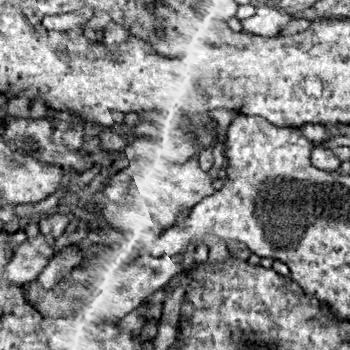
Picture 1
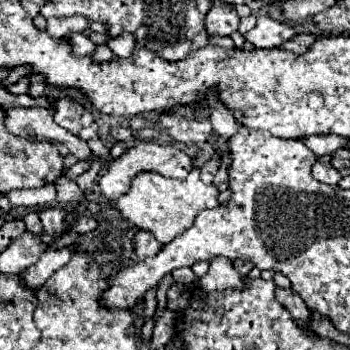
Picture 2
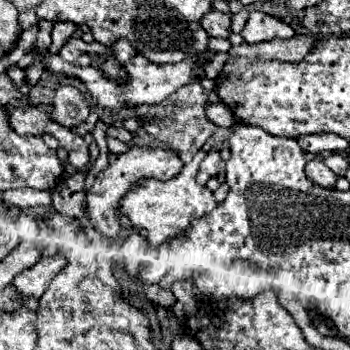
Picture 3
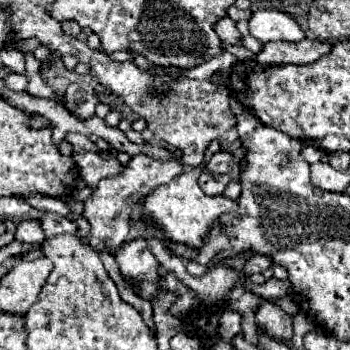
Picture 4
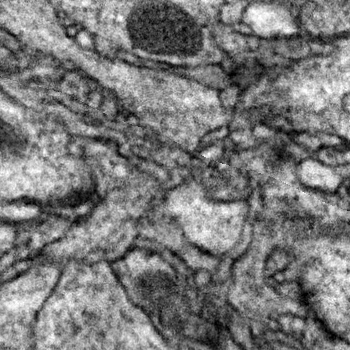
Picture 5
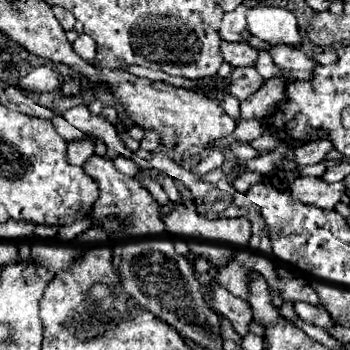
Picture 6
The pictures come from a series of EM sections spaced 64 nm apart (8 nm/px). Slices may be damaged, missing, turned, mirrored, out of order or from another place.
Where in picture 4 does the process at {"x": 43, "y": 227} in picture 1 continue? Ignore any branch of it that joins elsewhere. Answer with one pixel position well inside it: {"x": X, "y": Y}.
{"x": 81, "y": 335}

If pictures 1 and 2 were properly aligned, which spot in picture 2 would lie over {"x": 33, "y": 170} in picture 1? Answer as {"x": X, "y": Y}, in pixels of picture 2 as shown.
{"x": 31, "y": 157}

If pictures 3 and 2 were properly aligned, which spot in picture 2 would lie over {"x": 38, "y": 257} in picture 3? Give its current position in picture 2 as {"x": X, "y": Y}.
{"x": 32, "y": 257}

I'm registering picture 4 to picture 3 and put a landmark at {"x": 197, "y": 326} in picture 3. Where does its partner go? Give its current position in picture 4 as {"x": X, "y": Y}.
{"x": 191, "y": 325}

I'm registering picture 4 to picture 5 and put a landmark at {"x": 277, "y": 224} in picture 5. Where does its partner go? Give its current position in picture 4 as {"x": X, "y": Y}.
{"x": 268, "y": 221}

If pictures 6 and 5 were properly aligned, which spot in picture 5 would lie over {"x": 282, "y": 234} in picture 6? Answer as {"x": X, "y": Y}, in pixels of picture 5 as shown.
{"x": 285, "y": 218}

